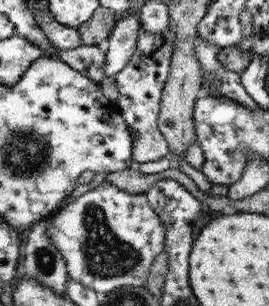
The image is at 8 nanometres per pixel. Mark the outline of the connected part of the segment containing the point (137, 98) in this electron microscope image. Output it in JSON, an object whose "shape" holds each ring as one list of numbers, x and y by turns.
{"shape":[[140,21,137,28,136,47,128,63,114,76,118,87,116,106,122,111,129,126,136,131,133,161,139,163,160,161,169,153,169,143,160,129,161,97,172,74,173,53,177,33,165,29,159,35,151,35]]}

